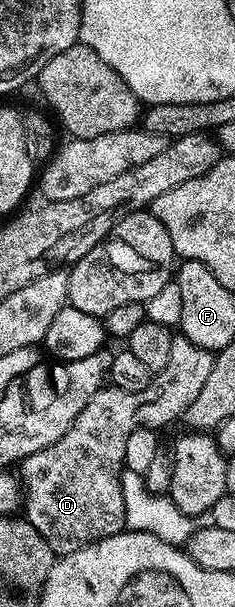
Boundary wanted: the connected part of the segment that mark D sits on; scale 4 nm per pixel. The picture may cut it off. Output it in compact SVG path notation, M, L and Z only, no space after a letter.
M175 334L168 365L151 378L147 387L125 391L113 385L103 386L60 440L22 460L25 520L44 537L55 556L112 537L127 526L120 473L128 437L143 421L159 425L181 417L204 389L214 356L215 352L196 345L187 335Z

